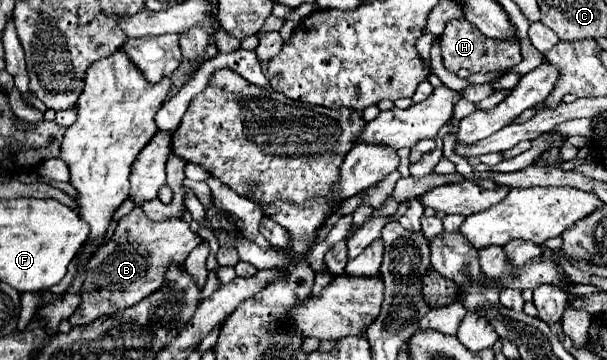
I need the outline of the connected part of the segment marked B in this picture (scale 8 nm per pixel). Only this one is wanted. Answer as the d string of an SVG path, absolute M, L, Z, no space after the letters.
M133 208L127 216L119 220L119 226L115 228L113 236L107 240L107 244L97 248L97 256L87 266L87 280L81 288L81 306L79 310L69 318L73 326L89 324L101 316L115 314L127 306L137 304L139 300L151 296L153 292L161 290L165 282L165 272L169 266L183 268L185 258L195 250L199 244L203 244L203 238L189 228L187 222L181 222L179 218L169 218L163 222L147 220L145 212L141 208Z

